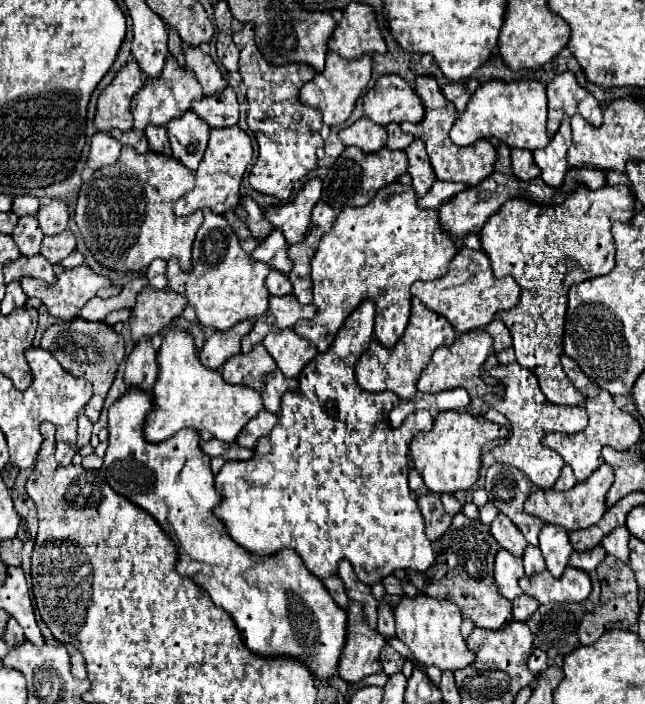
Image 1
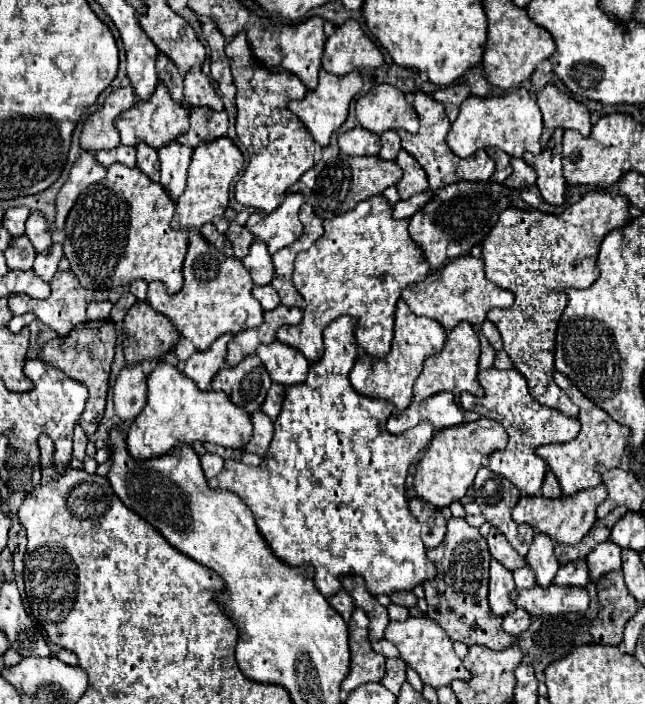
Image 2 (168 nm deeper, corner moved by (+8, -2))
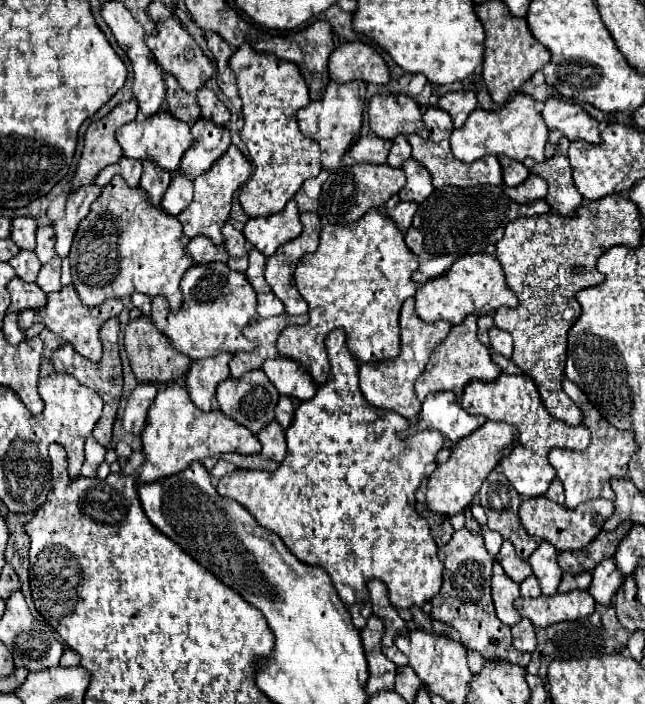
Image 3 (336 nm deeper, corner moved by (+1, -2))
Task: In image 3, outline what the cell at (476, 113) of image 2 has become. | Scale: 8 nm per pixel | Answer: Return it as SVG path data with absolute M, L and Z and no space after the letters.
M517 92L503 108L495 112L487 112L477 108L471 112L461 130L453 130L451 134L451 152L461 162L475 162L487 154L505 154L517 162L525 158L533 158L535 162L545 160L545 142L547 142L547 126L543 124L541 114L535 110L535 100L529 94Z

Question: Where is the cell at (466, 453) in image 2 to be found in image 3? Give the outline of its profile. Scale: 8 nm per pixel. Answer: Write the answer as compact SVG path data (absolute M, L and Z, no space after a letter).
M485 422L475 434L467 440L461 440L451 448L451 456L445 464L439 464L437 470L429 476L427 484L427 508L435 514L451 516L455 512L463 512L473 496L479 492L481 484L489 476L489 472L499 464L503 456L509 454L517 436L517 428L507 422Z

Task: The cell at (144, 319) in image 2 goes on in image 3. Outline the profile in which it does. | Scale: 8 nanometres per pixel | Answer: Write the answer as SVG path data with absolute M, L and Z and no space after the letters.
M141 316L127 324L123 344L125 344L129 364L133 368L137 382L171 384L171 382L179 380L181 376L185 376L189 370L191 360L187 360L187 356L175 356L175 352L171 352L171 344L167 344L167 338L161 336L161 332L157 328L153 328L151 318L147 318L147 316Z

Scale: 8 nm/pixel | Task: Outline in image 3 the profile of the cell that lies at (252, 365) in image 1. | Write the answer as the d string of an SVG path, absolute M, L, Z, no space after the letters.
M261 370L255 372L247 372L247 376L243 376L243 380L223 380L217 388L217 404L219 410L235 420L237 424L245 426L247 430L251 430L253 434L257 434L259 430L263 430L267 424L271 424L275 420L275 406L277 406L279 394L275 392L275 388L271 388L271 382L267 380L267 376L263 376Z

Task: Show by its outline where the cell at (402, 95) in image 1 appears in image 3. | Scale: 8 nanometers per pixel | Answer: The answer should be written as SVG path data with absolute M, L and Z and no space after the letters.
M379 94L369 102L369 126L379 138L393 140L403 134L427 136L417 102L405 94Z

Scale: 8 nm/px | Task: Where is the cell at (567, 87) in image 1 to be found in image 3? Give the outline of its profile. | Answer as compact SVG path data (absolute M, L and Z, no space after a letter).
M549 98L543 106L541 112L547 128L549 128L549 140L545 146L545 156L551 158L557 150L559 138L569 138L573 140L585 140L589 144L601 144L599 136L599 122L591 118L581 106L559 100L559 98Z

